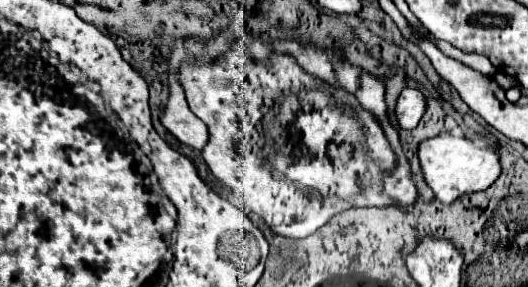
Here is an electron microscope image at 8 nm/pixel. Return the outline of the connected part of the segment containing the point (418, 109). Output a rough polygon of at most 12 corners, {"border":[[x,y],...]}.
{"border":[[405,88],[397,124],[413,130],[427,110],[421,90]]}

